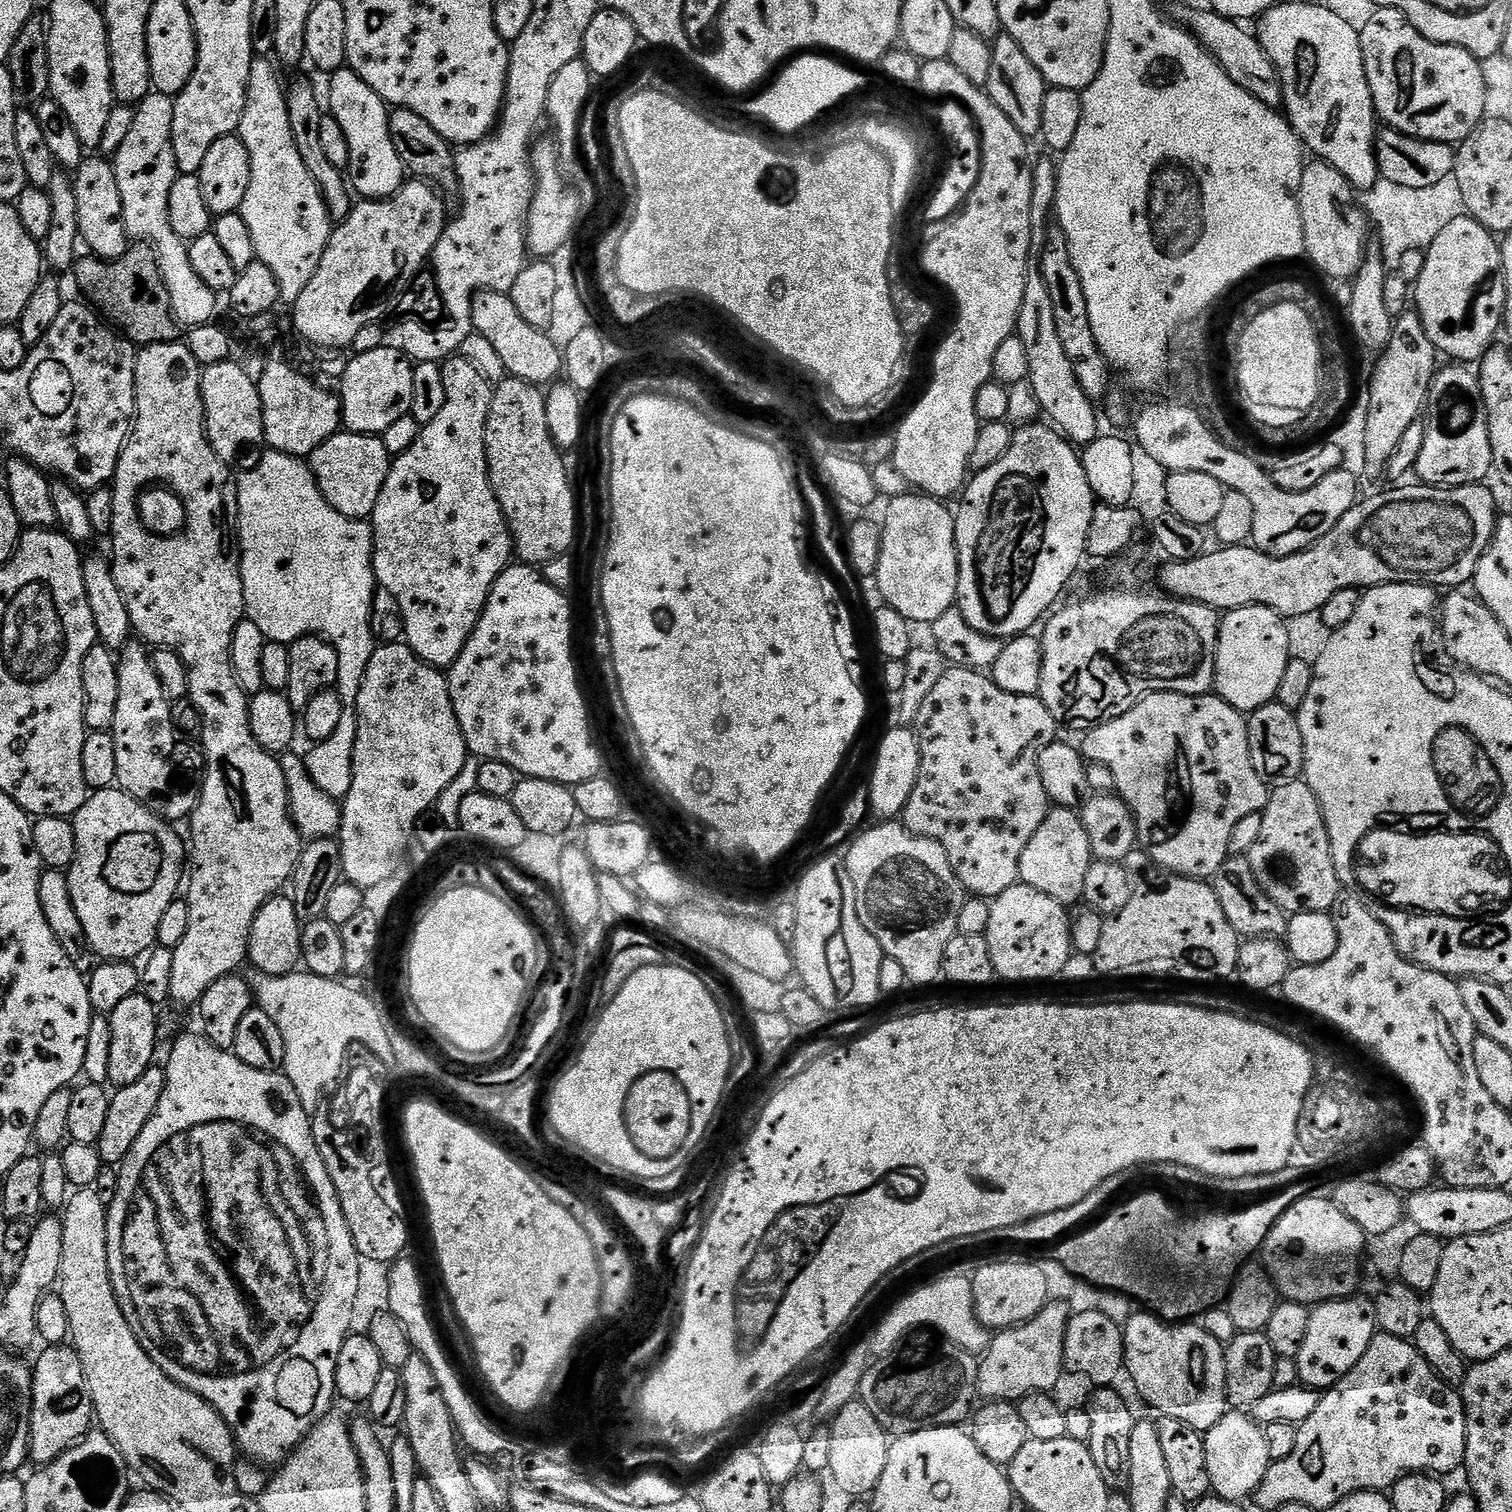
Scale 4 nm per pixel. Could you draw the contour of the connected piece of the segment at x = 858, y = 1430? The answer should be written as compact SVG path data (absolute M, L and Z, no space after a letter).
M863 1402L847 1404L835 1420L831 1421L830 1427L830 1477L832 1476L833 1482L848 1495L848 1498L871 1497L882 1478L882 1470L886 1470L889 1433L885 1432L878 1418L870 1414Z

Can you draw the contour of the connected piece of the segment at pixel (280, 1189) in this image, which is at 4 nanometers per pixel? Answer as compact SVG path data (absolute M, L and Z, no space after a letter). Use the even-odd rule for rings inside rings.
M200 1034L179 1035L170 1051L172 1053L168 1056L168 1064L163 1065L162 1098L158 1098L158 1106L150 1122L146 1122L134 1146L130 1146L130 1154L126 1154L124 1161L118 1165L118 1190L114 1194L114 1202L108 1204L106 1262L114 1298L118 1298L118 1306L126 1322L136 1329L140 1344L148 1348L150 1358L154 1358L158 1370L162 1370L166 1378L178 1382L178 1386L198 1394L210 1406L214 1406L218 1415L227 1422L239 1455L245 1461L252 1461L259 1466L280 1466L311 1434L313 1426L329 1415L331 1408L328 1407L332 1399L337 1399L335 1370L338 1368L338 1354L351 1333L362 1257L354 1246L350 1222L346 1222L346 1214L342 1214L342 1202L338 1198L334 1178L330 1178L330 1170L326 1170L322 1154L318 1154L318 1142L314 1142L312 1133L312 1116L302 1106L302 1098L298 1098L298 1090L294 1090L290 1078L283 1071L254 1070L254 1066L246 1066L246 1062L237 1058L235 1052L220 1049ZM220 1116L232 1116L232 1120L248 1120L248 1124L256 1124L256 1128L272 1132L276 1140L288 1144L288 1148L296 1152L296 1158L288 1150L282 1152L282 1158L258 1158L246 1150L240 1152L228 1148L224 1136L200 1142L200 1132L208 1128L208 1124L200 1124L200 1120L220 1120Z

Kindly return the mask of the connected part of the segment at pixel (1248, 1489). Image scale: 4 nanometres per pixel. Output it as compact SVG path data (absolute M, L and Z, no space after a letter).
M1240 1410L1225 1412L1213 1428L1203 1433L1206 1446L1206 1474L1210 1474L1212 1492L1223 1500L1244 1502L1255 1493L1262 1482L1268 1465L1272 1463L1270 1450L1266 1450L1264 1429L1251 1415Z

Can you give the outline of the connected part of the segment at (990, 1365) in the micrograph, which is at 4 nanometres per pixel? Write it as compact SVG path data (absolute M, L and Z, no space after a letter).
M1049 1302L1038 1313L1033 1320L1028 1320L1025 1324L1017 1324L1015 1328L1006 1328L997 1331L989 1339L987 1348L979 1357L978 1378L976 1386L979 1395L985 1401L995 1402L997 1400L1007 1400L1009 1402L1019 1402L1023 1396L1029 1396L1035 1392L1055 1393L1056 1387L1060 1384L1060 1379L1066 1376L1064 1367L1064 1339L1066 1338L1066 1326L1070 1308L1064 1304Z

